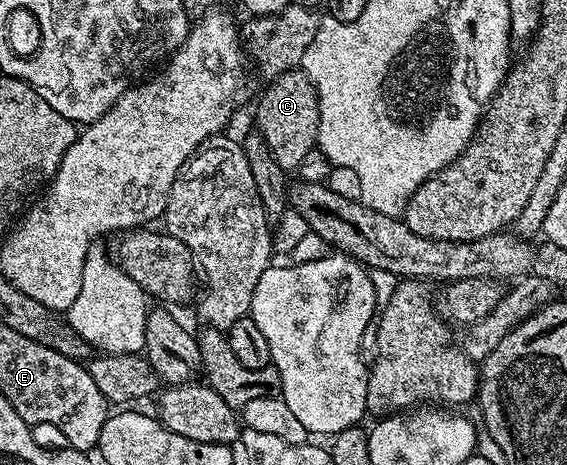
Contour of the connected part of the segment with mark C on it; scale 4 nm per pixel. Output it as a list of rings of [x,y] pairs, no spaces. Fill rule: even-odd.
[[[302,70],[281,74],[266,87],[255,108],[257,131],[269,146],[277,166],[285,170],[298,169],[306,155],[316,151],[319,139],[319,99],[315,88]]]

